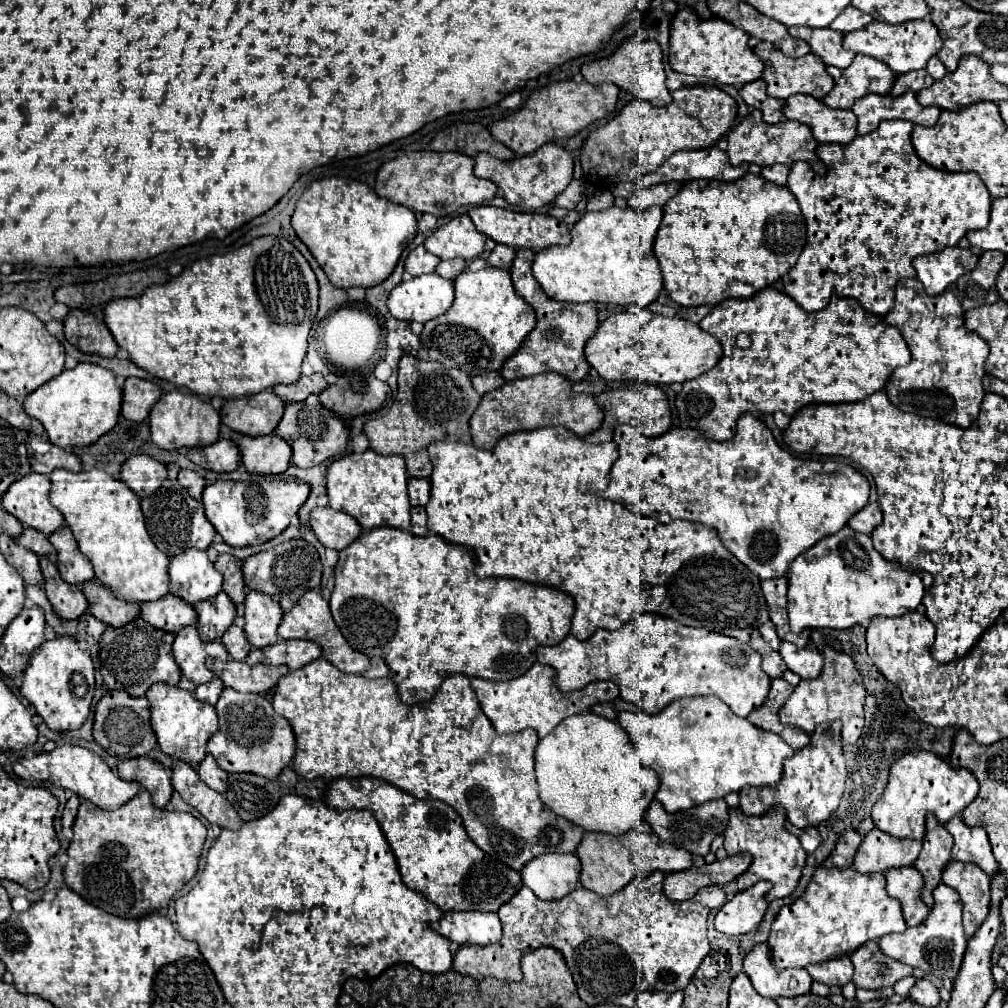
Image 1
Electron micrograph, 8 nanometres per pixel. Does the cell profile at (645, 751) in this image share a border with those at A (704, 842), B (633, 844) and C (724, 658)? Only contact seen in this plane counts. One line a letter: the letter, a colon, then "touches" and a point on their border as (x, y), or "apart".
A: touches (686, 808)
B: apart
C: touches (696, 696)

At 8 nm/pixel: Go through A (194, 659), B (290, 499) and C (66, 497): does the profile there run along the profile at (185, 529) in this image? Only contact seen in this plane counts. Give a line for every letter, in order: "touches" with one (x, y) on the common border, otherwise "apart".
A: apart
B: touches (207, 517)
C: touches (149, 533)

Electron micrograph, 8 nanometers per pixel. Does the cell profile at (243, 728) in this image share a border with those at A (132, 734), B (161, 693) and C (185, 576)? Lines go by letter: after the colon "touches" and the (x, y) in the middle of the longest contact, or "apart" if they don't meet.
A: apart
B: touches (214, 732)
C: apart

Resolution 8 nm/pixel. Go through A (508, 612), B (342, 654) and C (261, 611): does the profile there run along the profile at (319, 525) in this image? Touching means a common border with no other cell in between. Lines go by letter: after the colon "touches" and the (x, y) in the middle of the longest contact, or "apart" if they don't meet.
A: touches (352, 542)
B: apart
C: apart

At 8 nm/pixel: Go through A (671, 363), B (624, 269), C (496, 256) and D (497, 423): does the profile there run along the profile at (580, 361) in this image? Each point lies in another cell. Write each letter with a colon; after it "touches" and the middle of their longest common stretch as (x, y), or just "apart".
A: touches (585, 345)
B: touches (547, 295)
C: touches (512, 260)
D: touches (539, 373)

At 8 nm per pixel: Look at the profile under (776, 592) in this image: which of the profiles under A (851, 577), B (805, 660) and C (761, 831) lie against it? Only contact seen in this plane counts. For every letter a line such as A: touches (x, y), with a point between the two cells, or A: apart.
A: touches (787, 613)
B: touches (795, 644)
C: apart

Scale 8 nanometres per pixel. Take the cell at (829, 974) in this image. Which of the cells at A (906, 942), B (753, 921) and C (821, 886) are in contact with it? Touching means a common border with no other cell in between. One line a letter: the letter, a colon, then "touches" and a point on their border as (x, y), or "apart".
A: apart
B: apart
C: touches (827, 959)

